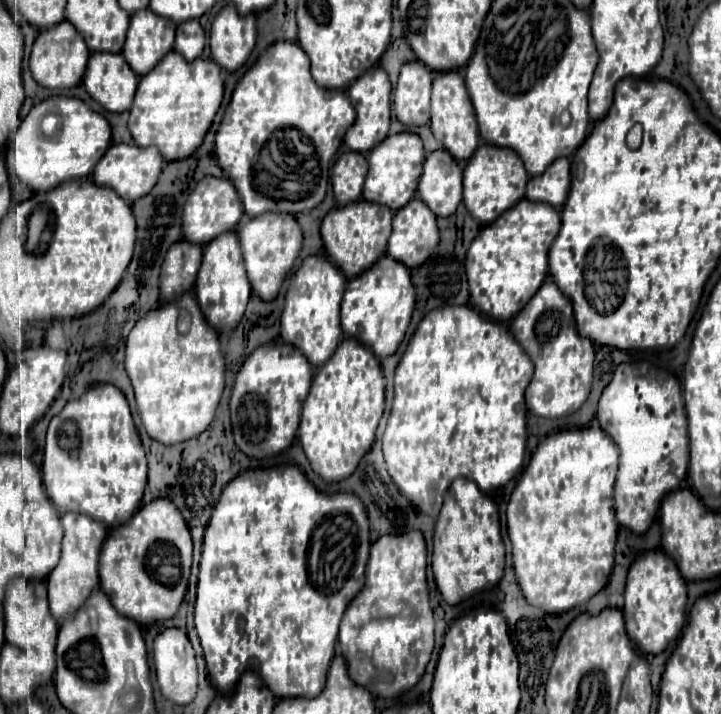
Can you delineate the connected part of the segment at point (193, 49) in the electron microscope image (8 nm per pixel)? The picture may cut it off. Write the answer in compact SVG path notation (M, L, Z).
M186 20L186 24L178 24L174 50L180 52L186 60L194 60L204 50L204 30L198 20Z

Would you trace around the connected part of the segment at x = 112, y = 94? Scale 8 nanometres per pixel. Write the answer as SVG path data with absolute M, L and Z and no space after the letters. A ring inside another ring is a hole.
M92 52L84 74L84 86L106 110L124 112L132 104L138 76L120 52Z

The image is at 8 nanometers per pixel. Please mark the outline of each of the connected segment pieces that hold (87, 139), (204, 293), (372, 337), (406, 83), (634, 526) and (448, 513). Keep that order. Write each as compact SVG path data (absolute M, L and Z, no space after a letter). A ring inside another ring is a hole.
M50 96L46 100L42 100L40 104L36 104L30 114L22 120L20 128L14 132L14 136L10 138L10 148L12 148L12 170L14 174L20 178L20 182L28 184L32 190L36 192L46 192L46 188L54 188L70 178L82 178L86 174L90 174L94 170L94 164L102 158L102 152L106 152L106 148L112 142L112 128L108 124L108 120L100 114L94 112L84 100L80 98L72 98L72 96ZM46 114L56 114L62 118L62 132L60 138L56 142L52 142L50 138L46 138L40 130L40 120Z
M224 232L222 236L216 236L210 240L210 244L204 246L204 258L202 266L198 270L198 278L194 284L194 294L198 298L198 304L202 308L202 314L206 320L218 330L218 332L230 332L242 318L248 296L252 288L246 276L246 266L242 258L242 248L236 232Z
M384 254L368 270L348 280L346 296L342 298L344 334L362 340L362 344L370 346L378 358L394 354L410 324L414 310L414 296L416 292L410 280L410 270L402 262Z
M420 60L402 64L394 92L394 110L402 124L422 126L430 120L432 70Z
M620 364L614 370L610 384L604 388L602 398L598 402L598 422L604 432L612 436L612 440L620 448L620 468L614 484L614 506L616 518L624 528L632 532L646 532L652 524L656 510L662 498L676 490L680 482L686 478L688 470L688 422L686 422L686 408L682 390L676 378L664 380L654 366L644 364Z
M456 478L444 494L444 504L434 528L432 570L442 598L458 604L466 596L500 582L504 570L504 544L496 504L468 478Z

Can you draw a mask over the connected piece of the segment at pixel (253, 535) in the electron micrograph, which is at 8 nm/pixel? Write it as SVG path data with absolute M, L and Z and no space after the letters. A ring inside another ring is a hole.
M276 466L276 468L256 468L240 472L226 488L222 490L222 496L218 504L214 506L214 516L210 516L209 523L204 534L204 548L199 564L197 597L194 609L194 624L200 643L204 648L204 660L210 674L210 682L220 692L230 692L234 684L238 684L238 676L246 670L258 672L266 684L270 684L270 690L278 698L294 698L294 696L306 696L314 698L322 692L326 684L326 674L330 668L330 662L334 658L334 646L338 640L338 626L342 620L342 614L346 610L346 604L362 590L364 584L364 570L368 562L368 550L370 550L370 532L368 532L368 516L362 500L358 500L352 492L334 492L326 494L312 486L312 482L306 478L306 474L296 466ZM238 618L246 618L244 634L238 632Z

